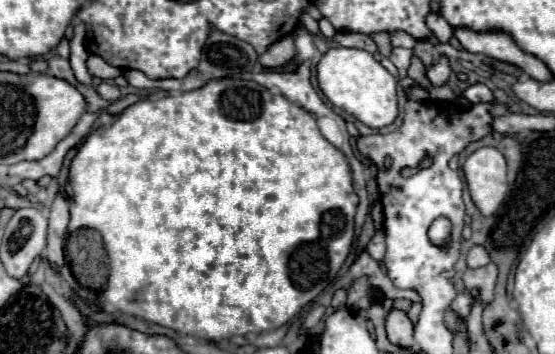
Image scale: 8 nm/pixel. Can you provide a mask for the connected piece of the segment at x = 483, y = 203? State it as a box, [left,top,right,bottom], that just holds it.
[463,147,509,217]

